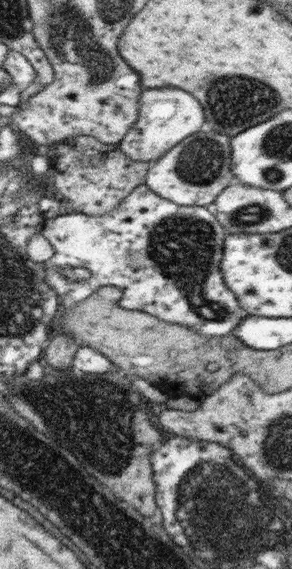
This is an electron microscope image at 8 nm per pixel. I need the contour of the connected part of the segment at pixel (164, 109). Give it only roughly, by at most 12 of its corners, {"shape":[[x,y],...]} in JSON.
{"shape":[[145,89],[118,143],[132,160],[160,158],[206,122],[186,90]]}

